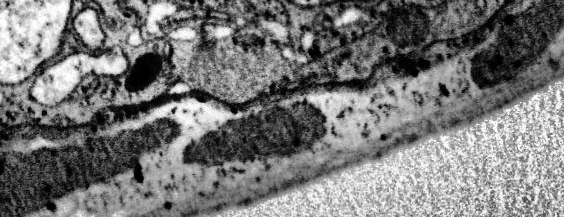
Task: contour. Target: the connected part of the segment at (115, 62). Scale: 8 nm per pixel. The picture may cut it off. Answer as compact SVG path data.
M76 51L68 57L64 57L62 61L56 61L52 65L48 65L46 69L42 69L42 73L36 75L34 87L32 87L32 97L42 103L42 105L60 105L62 101L66 101L72 95L74 89L78 87L78 83L82 81L82 77L94 73L94 75L108 75L108 77L120 77L124 75L128 69L128 59L122 53L112 53L112 51L100 51L100 53L86 53L86 51Z

